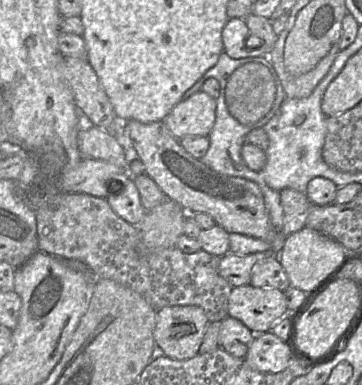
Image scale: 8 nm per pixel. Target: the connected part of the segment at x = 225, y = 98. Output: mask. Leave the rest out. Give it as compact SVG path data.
M223 51L217 63L207 70L205 74L184 93L180 101L200 91L203 83L209 78L218 80L220 93L216 99L215 124L208 135L209 149L200 160L217 173L241 177L255 182L262 191L272 225L281 232L283 225L283 208L280 202L280 193L270 188L265 183L260 173L249 169L241 156L241 149L245 144L247 134L254 129L262 128L278 112L286 98L279 77L268 55L232 59Z

